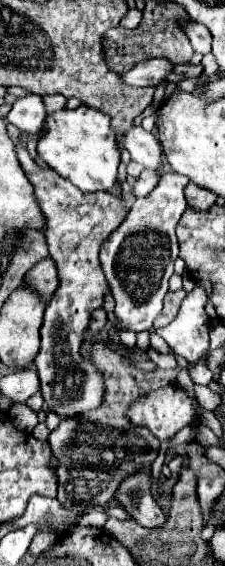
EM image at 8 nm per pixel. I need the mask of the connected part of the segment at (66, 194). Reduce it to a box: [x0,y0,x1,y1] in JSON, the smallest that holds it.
[16,135,130,419]

